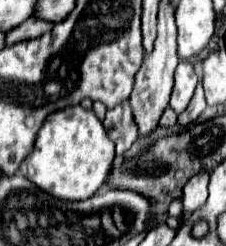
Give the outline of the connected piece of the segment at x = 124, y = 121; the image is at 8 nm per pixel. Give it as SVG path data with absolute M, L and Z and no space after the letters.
M122 102L106 112L104 128L108 138L116 144L116 156L128 152L130 146L138 140L138 126L134 122L134 114L128 102Z

